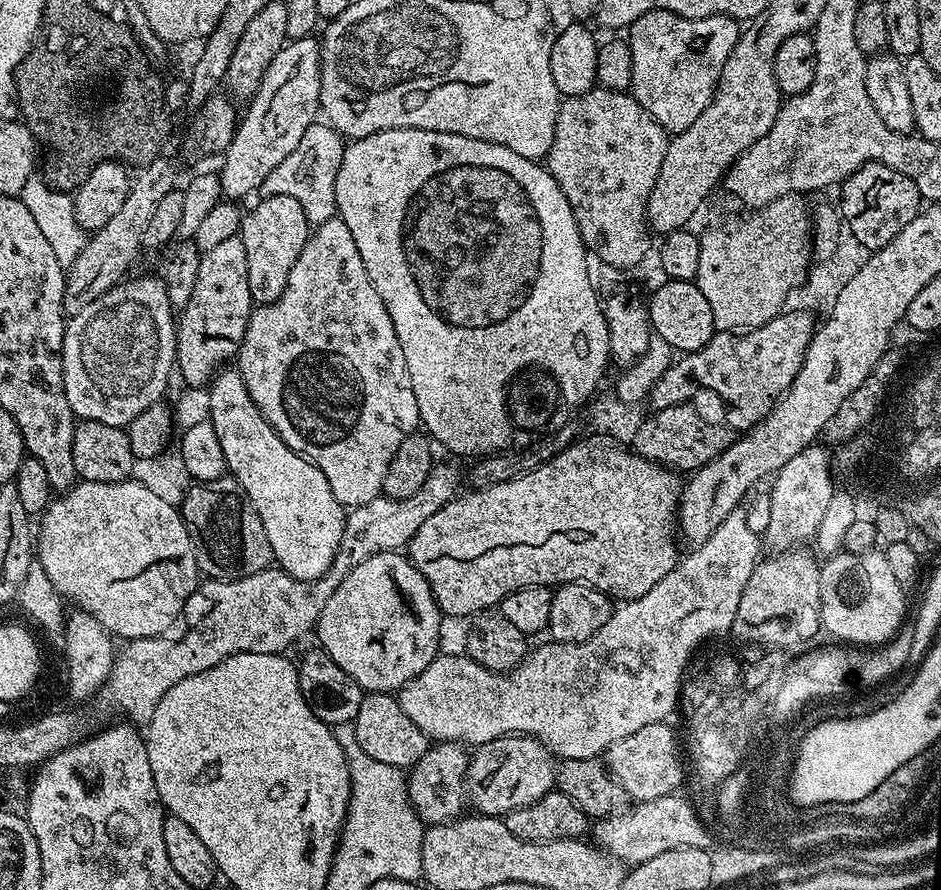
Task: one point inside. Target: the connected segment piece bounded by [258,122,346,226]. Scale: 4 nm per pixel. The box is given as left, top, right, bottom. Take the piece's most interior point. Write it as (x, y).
(307, 174)

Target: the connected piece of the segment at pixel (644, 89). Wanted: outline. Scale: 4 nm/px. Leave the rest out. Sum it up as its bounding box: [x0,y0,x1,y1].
[626,10,741,134]

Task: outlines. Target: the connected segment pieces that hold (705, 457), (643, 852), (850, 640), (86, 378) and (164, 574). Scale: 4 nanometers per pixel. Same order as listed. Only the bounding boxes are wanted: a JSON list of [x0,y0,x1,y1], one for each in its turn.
[[634,404,733,474],[590,795,709,866],[820,550,906,646],[62,276,178,429],[34,478,202,641]]

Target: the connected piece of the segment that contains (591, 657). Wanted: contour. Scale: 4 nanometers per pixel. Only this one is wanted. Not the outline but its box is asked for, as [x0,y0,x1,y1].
[398,510,761,760]

